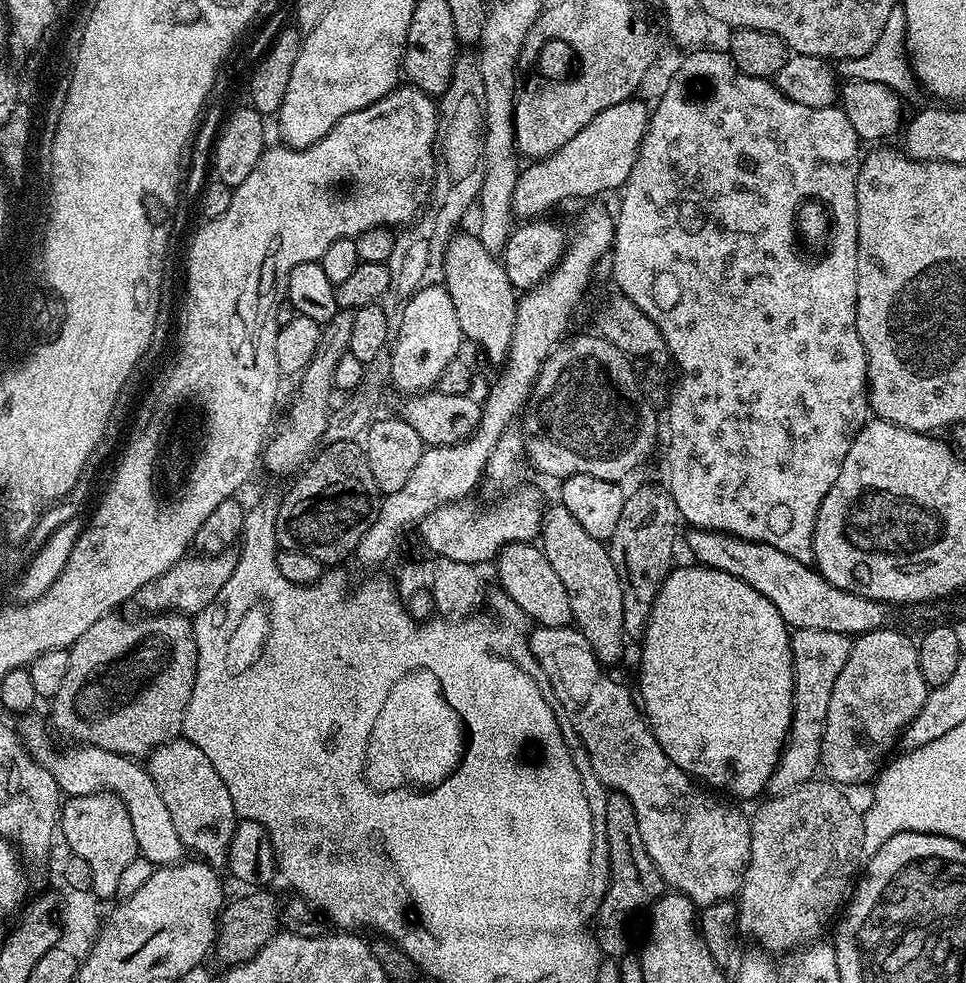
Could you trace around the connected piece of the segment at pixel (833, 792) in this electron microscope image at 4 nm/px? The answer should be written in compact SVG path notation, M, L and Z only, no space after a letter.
M813 778L786 794L768 798L756 817L751 817L750 858L738 893L738 928L743 935L753 936L769 954L792 954L819 941L824 927L837 919L849 899L866 853L864 817L844 792L827 778Z

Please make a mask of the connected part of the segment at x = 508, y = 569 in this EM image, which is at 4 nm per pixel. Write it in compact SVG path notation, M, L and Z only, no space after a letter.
M535 543L507 544L499 556L495 557L496 576L500 579L499 591L509 596L525 612L533 625L560 626L567 628L572 624L570 598L562 587L558 573L546 562L544 549Z

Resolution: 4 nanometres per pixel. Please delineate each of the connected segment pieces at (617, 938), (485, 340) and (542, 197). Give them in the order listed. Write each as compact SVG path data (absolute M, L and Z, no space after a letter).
M609 791L606 798L606 842L608 843L609 872L608 889L600 903L600 909L594 917L594 935L596 945L608 958L629 955L628 927L632 924L636 912L651 909L662 895L662 881L650 854L646 854L646 845L642 843L642 834L638 831L638 818L634 815L634 806L630 798L621 792Z
M453 235L444 251L443 287L450 294L450 302L454 302L454 310L458 313L460 334L465 341L477 344L484 351L490 363L500 366L505 363L510 342L514 338L514 322L518 289L508 277L508 269L493 253L482 246L479 235Z
M640 98L623 100L602 110L565 146L521 169L514 188L513 213L522 220L537 219L568 198L588 200L600 192L621 189L637 160L637 150L648 128L649 115L649 105L646 106Z

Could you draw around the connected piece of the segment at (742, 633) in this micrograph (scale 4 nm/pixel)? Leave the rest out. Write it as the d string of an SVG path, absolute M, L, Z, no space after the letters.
M691 562L685 568L673 567L668 577L662 582L658 594L652 603L650 618L642 633L644 649L640 652L640 692L638 700L648 724L652 727L654 738L666 750L670 762L697 781L703 782L709 789L721 788L732 796L741 796L748 800L767 789L780 760L780 752L788 738L788 728L792 725L792 695L794 694L794 670L792 669L792 637L788 623L774 610L770 598L762 598L754 586L734 578L717 568L706 568L699 562Z

